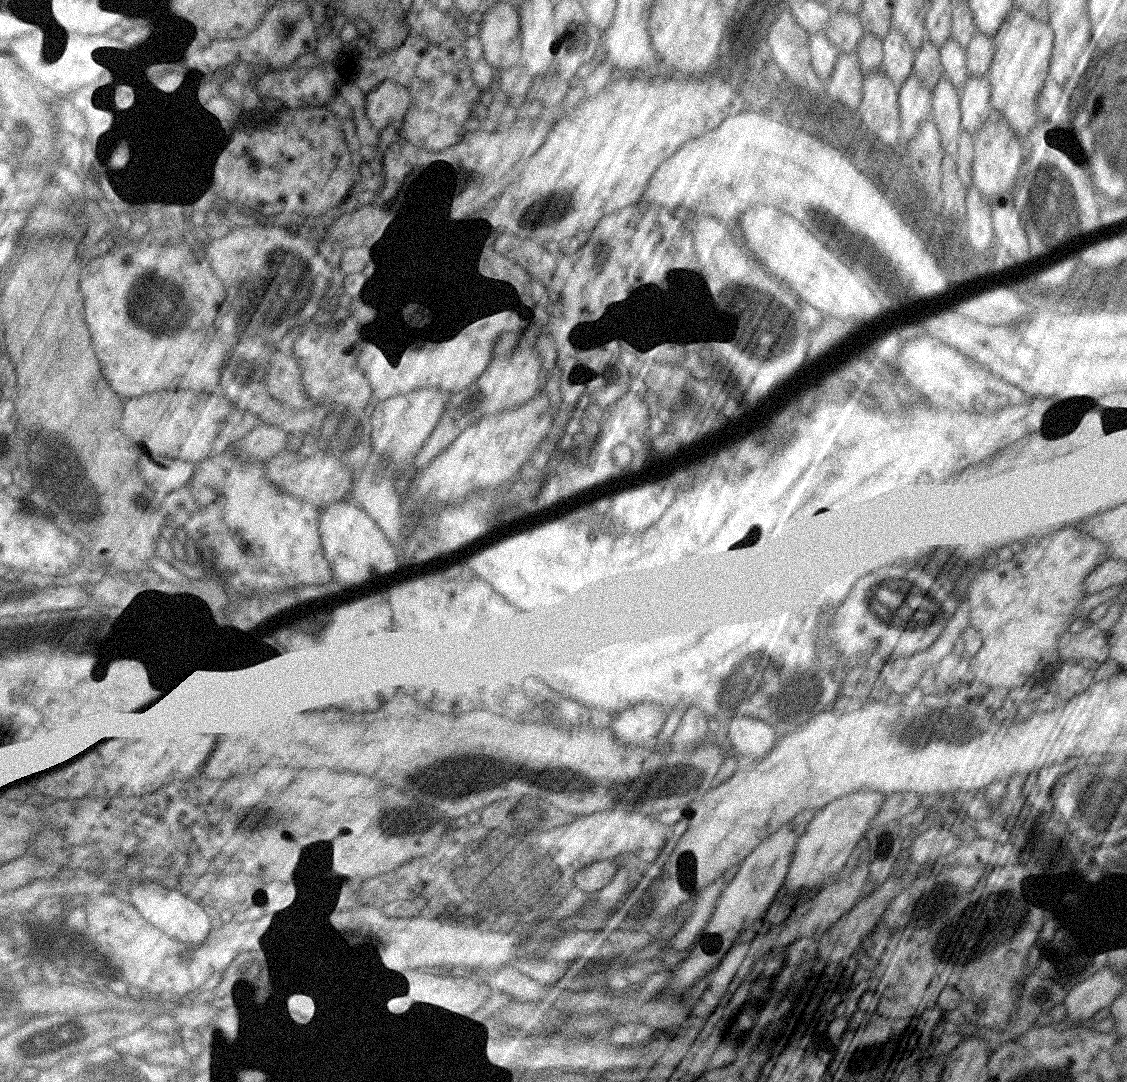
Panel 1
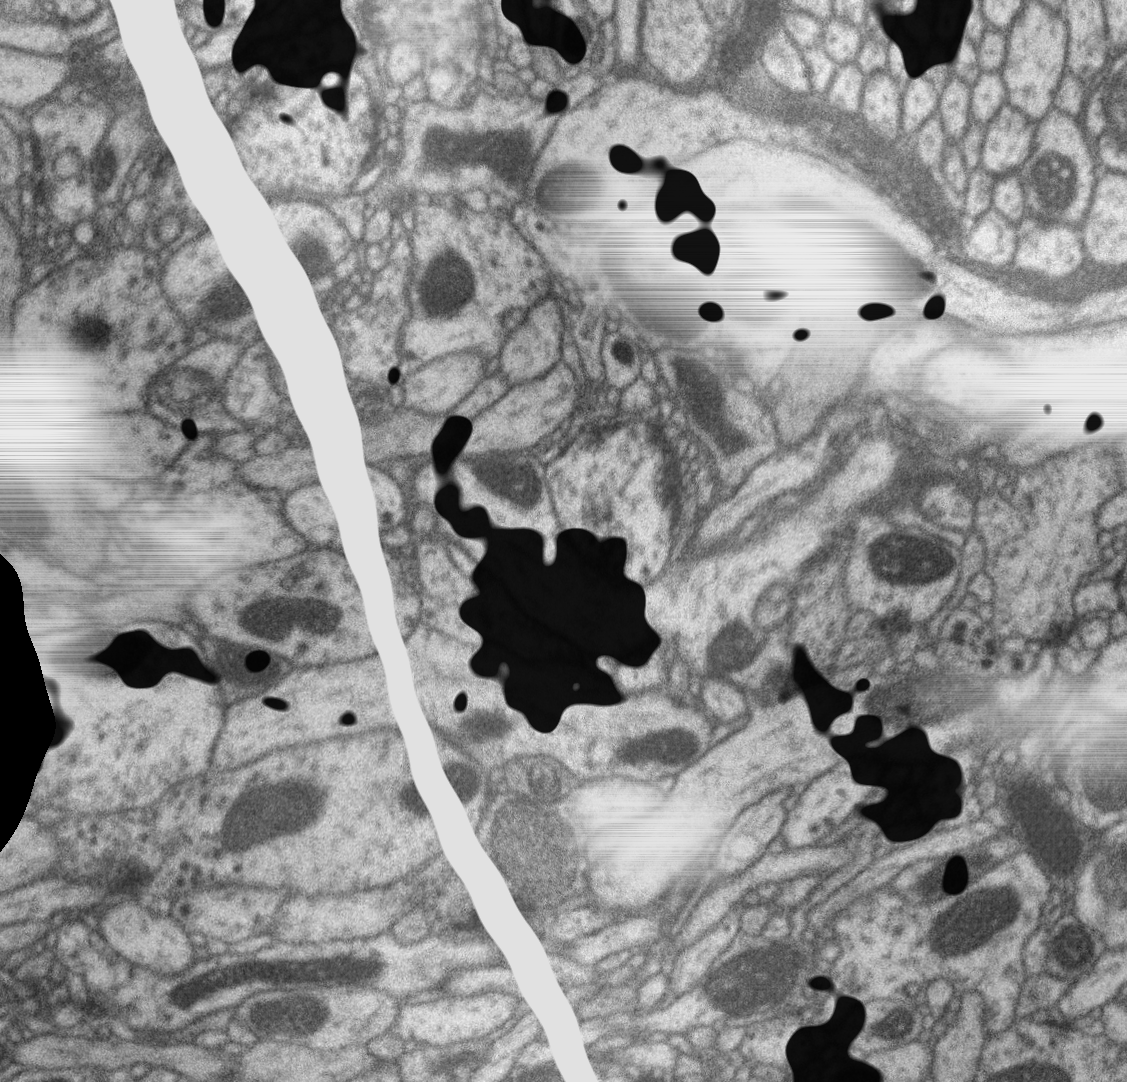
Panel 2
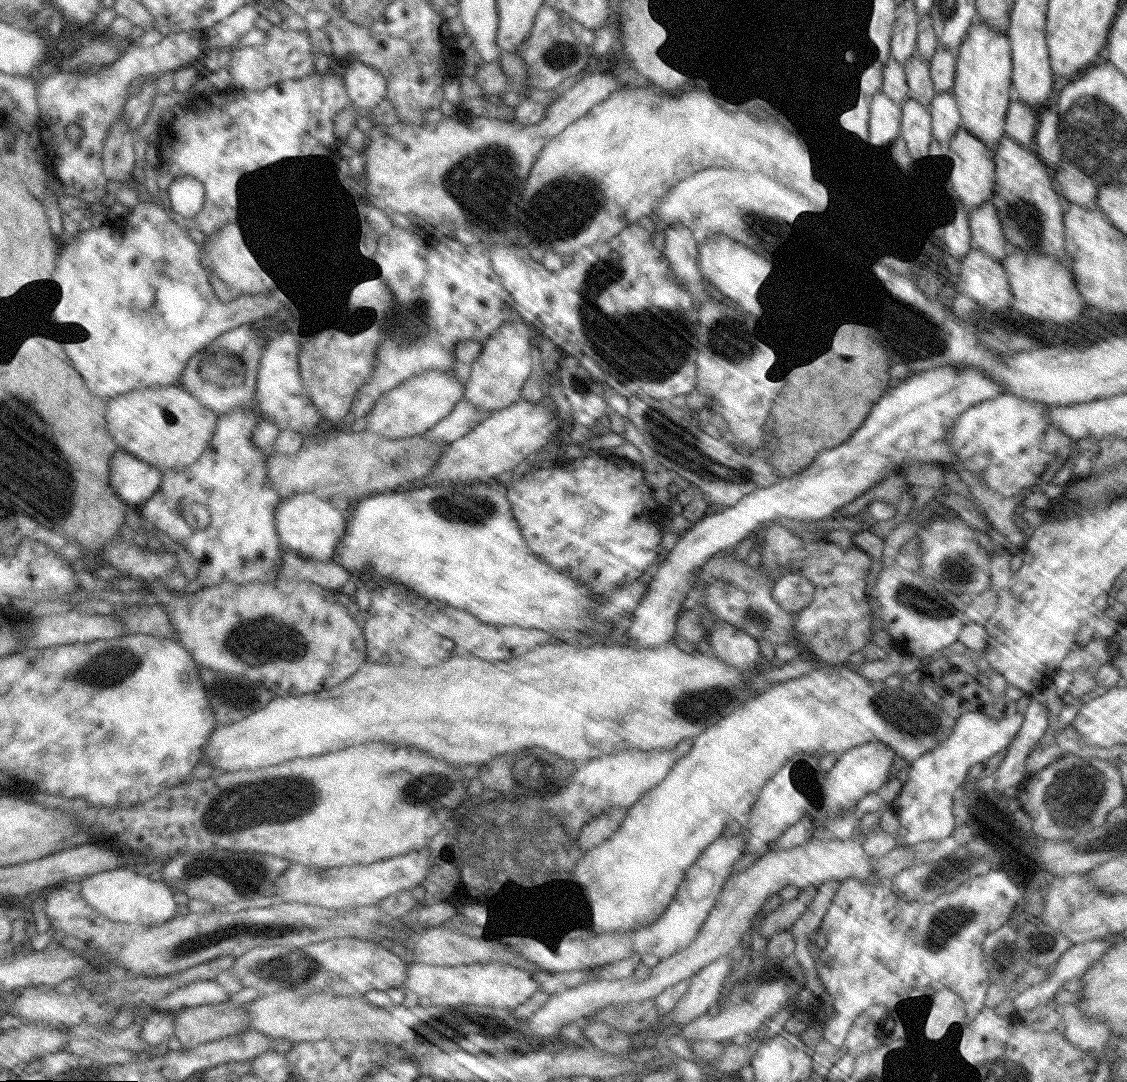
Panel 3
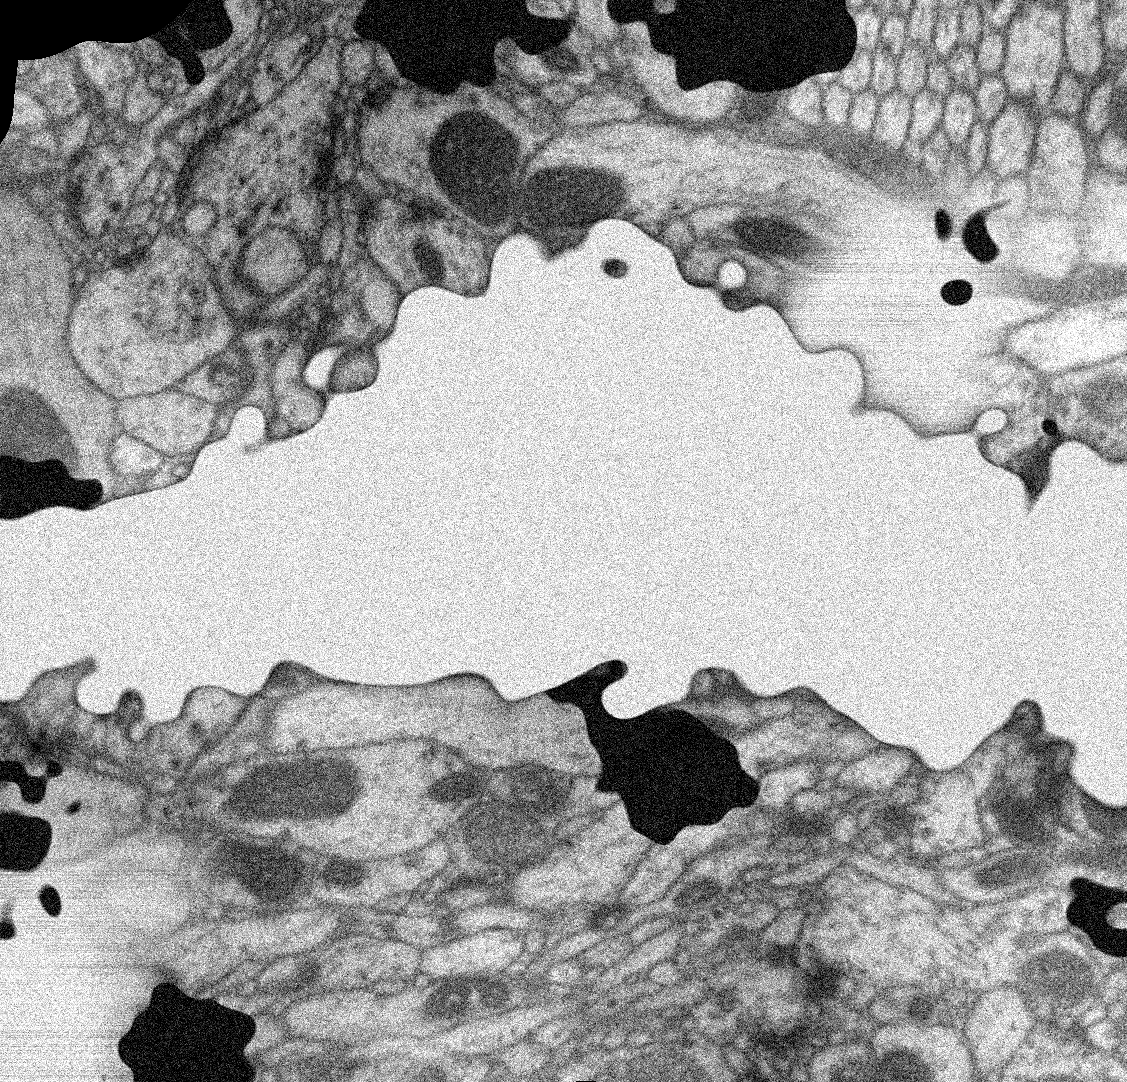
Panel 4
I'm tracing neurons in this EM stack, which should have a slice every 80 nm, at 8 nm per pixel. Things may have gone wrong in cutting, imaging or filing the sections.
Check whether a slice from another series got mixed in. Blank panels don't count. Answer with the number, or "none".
none

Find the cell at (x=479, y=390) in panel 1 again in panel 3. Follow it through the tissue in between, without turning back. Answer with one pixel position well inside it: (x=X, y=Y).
(x=495, y=380)

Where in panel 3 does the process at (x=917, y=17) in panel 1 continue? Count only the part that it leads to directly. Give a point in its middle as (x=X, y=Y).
(x=877, y=23)

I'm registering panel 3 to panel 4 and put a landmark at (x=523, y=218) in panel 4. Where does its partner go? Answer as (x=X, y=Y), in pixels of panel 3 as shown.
(x=533, y=232)

